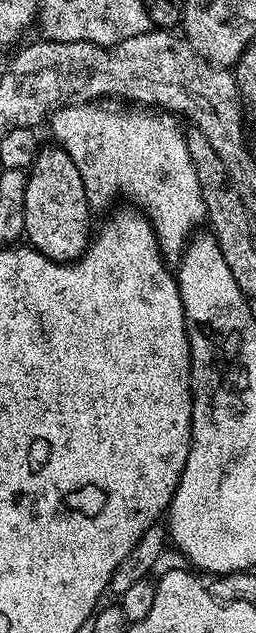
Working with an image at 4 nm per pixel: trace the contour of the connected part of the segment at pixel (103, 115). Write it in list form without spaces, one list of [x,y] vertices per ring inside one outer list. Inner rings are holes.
[[[78,104],[54,112],[48,121],[53,140],[75,162],[91,208],[102,209],[118,195],[134,197],[137,208],[154,227],[163,259],[167,264],[177,264],[193,231],[206,217],[199,177],[187,153],[185,132],[169,112],[144,107],[124,111],[106,106]]]

